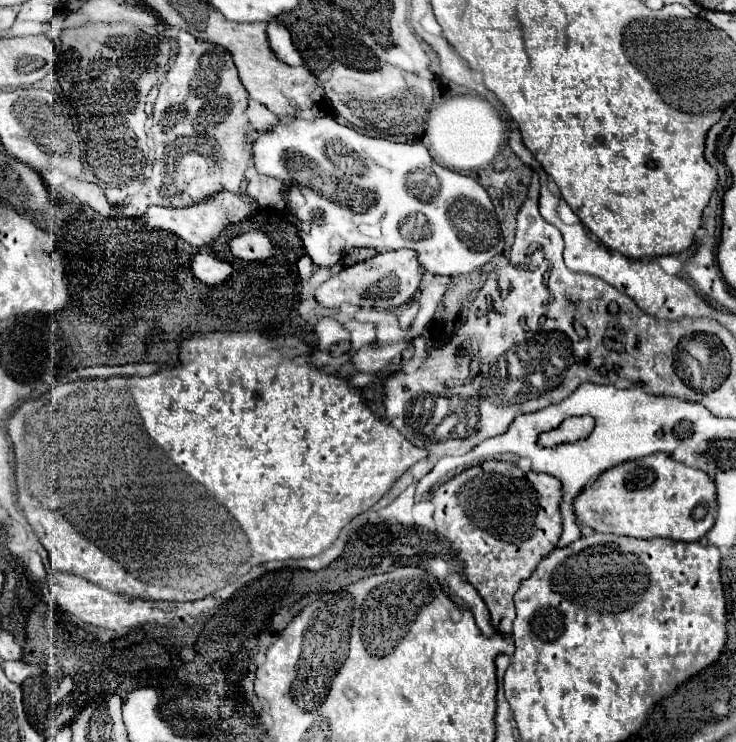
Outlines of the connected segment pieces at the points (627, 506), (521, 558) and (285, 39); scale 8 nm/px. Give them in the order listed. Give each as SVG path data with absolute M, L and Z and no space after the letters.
M655 452L639 460L623 462L603 472L593 484L589 484L579 492L579 496L573 500L573 510L579 524L591 526L595 532L609 532L631 538L671 538L671 540L695 542L703 538L713 526L717 512L715 484L703 470L685 466L663 452Z
M487 460L473 468L463 470L449 482L441 484L433 498L431 498L435 512L433 520L437 524L437 534L443 536L451 550L443 554L443 560L449 566L449 574L459 572L463 578L475 586L475 590L485 600L491 622L497 632L511 634L511 624L515 618L513 608L513 594L517 592L521 580L529 578L537 564L557 546L561 534L561 516L559 516L559 502L561 502L561 486L559 480L549 474L535 474L535 472L521 472L515 464L503 460Z
M271 20L267 26L267 40L269 40L269 48L273 50L273 54L290 66L298 66L302 64L302 58L299 51L295 48L291 39L290 32L287 32L285 26L281 26L277 20Z

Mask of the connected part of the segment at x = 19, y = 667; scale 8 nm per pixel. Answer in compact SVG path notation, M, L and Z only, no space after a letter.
M3 662L1 666L3 666L5 676L7 676L11 682L15 682L15 684L25 682L29 676L41 674L41 668L29 666L29 664L23 664L23 662Z

